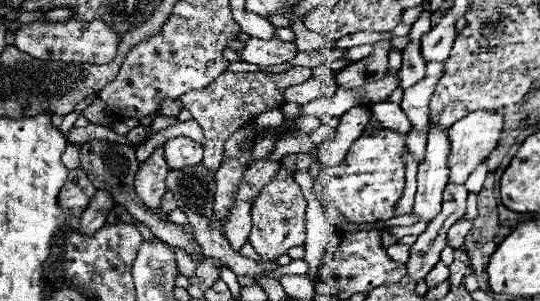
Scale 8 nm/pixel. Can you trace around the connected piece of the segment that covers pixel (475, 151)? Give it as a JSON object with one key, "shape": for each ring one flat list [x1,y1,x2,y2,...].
{"shape":[[468,113,464,119,456,121,448,129,448,143,450,143,450,155,448,155,448,183,462,185,468,175,486,159,486,155,496,147,502,131,502,113]]}

